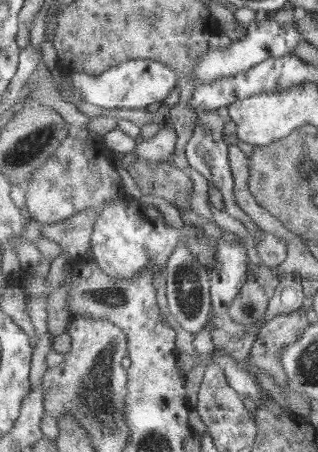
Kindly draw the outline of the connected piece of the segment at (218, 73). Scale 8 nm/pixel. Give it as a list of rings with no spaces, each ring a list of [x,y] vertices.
[[[265,19],[254,20],[248,26],[247,34],[243,38],[231,41],[227,47],[210,49],[204,52],[200,59],[199,67],[195,71],[196,87],[203,83],[214,83],[223,78],[237,77],[238,73],[248,71],[259,63],[270,58],[288,56],[293,53],[294,48],[302,41],[302,35],[298,31],[298,22],[278,25],[278,21]]]

